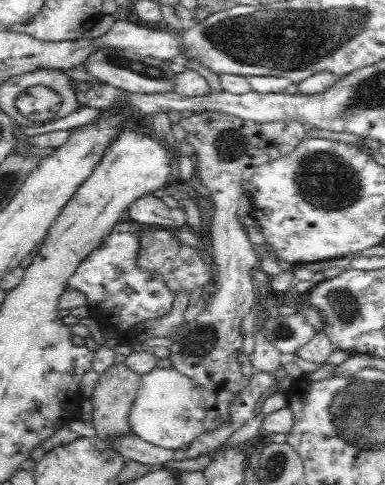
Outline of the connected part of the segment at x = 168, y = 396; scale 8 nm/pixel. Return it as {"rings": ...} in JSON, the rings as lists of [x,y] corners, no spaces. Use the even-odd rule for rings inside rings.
{"rings":[[[153,368],[148,374],[141,375],[140,386],[136,392],[135,401],[127,416],[129,429],[141,440],[164,449],[177,450],[182,446],[190,445],[200,434],[206,432],[205,420],[207,403],[205,403],[205,389],[195,383],[195,380],[171,368]]]}

